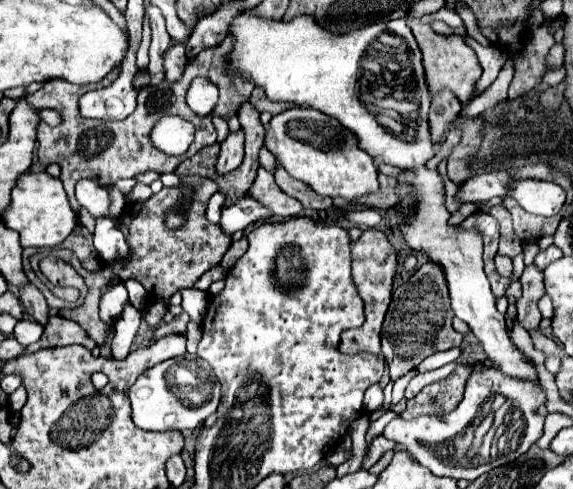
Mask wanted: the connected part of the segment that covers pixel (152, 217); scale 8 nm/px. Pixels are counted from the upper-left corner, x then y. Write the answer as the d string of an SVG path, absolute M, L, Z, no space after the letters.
M184 176L180 178L182 181L182 187L190 188L192 190L192 200L188 204L188 210L185 212L186 223L182 228L178 230L170 230L168 226L164 225L164 213L172 206L179 206L186 200L184 196L179 192L178 188L164 187L158 194L152 194L150 200L146 202L132 202L128 204L120 218L120 228L122 228L122 234L130 246L130 258L126 260L118 260L118 262L110 262L104 272L86 272L82 268L76 266L74 262L74 256L66 250L40 250L38 254L32 256L32 268L36 272L36 276L52 290L52 284L44 278L44 274L40 272L40 260L46 258L46 256L52 256L52 258L60 258L68 264L72 264L78 274L84 278L86 286L88 286L88 294L86 294L86 300L80 308L76 310L60 310L60 316L62 318L68 318L68 320L74 320L76 324L80 324L80 328L84 328L88 332L88 336L96 342L96 346L104 346L106 338L108 338L108 330L114 330L112 324L104 322L99 316L99 302L102 295L107 291L110 286L116 286L118 282L124 282L128 278L134 278L138 282L142 282L142 286L146 288L148 294L154 294L168 300L176 290L180 288L186 288L186 286L192 286L206 270L210 270L212 266L220 264L224 252L230 248L232 240L230 236L224 236L224 232L220 232L220 226L218 224L210 224L206 220L206 202L210 200L210 196L218 190L216 184L204 176Z

